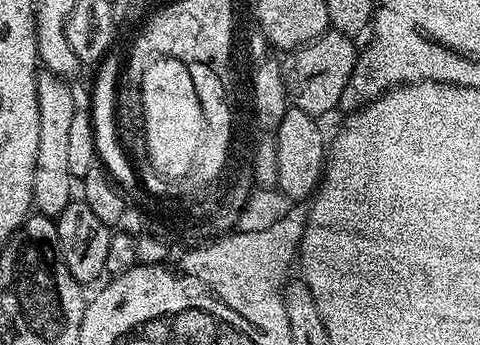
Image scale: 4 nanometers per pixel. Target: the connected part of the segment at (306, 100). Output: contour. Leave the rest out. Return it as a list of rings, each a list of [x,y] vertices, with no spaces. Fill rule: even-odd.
[[[330,30],[288,53],[281,60],[281,69],[290,105],[314,118],[322,118],[332,108],[336,109],[341,102],[343,86],[347,86],[347,78],[351,78],[351,70],[359,55],[358,45],[353,44],[356,43],[350,37]]]

